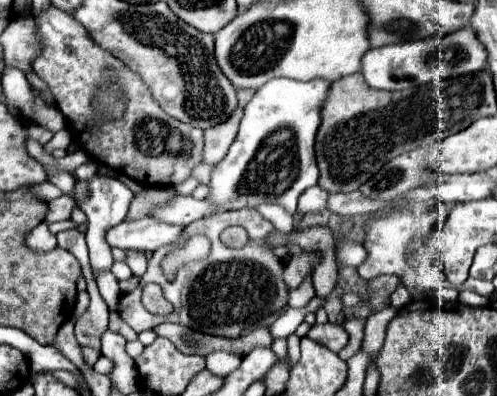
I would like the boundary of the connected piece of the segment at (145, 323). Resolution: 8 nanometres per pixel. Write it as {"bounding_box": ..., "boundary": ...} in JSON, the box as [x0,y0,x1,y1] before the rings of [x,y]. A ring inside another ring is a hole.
{"bounding_box":[113,208,289,338],"boundary":[[[251,208],[223,212],[223,214],[217,214],[213,218],[191,222],[187,228],[183,228],[183,232],[177,238],[177,242],[173,244],[173,248],[177,248],[181,242],[185,242],[189,238],[189,234],[203,234],[211,240],[209,258],[203,262],[187,264],[185,268],[179,270],[177,280],[167,282],[163,278],[163,272],[161,272],[161,260],[169,252],[169,246],[157,248],[149,260],[147,272],[143,274],[139,286],[129,294],[119,296],[113,312],[123,322],[127,322],[137,334],[143,330],[151,330],[151,328],[159,326],[161,322],[175,322],[175,324],[189,326],[189,328],[203,332],[203,334],[213,334],[213,336],[223,336],[223,338],[241,336],[245,330],[253,328],[263,318],[267,318],[275,312],[281,312],[287,306],[289,288],[285,286],[285,280],[283,280],[285,262],[279,256],[275,256],[273,248],[267,244],[267,238],[273,232],[275,232],[275,226],[267,218],[263,218],[257,210],[251,210]],[[231,224],[243,226],[249,230],[249,242],[241,250],[227,248],[219,240],[221,232]],[[149,282],[163,286],[163,294],[173,304],[171,314],[157,316],[157,314],[151,314],[143,308],[141,288]]]}

